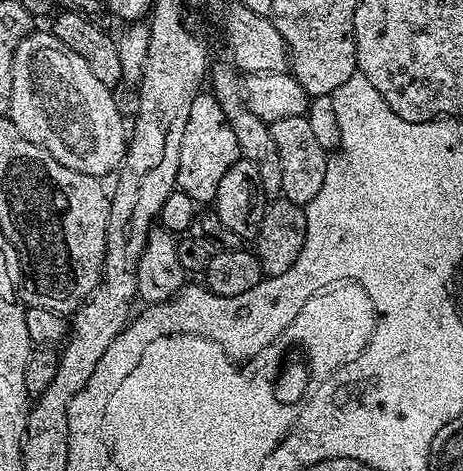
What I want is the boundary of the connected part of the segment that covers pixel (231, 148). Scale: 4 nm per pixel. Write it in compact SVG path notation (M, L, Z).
M213 94L198 95L196 102L192 102L184 138L180 142L177 191L188 194L188 198L192 198L199 206L209 205L216 198L216 186L220 186L220 178L228 174L228 170L239 158L236 134L220 102L216 102Z

